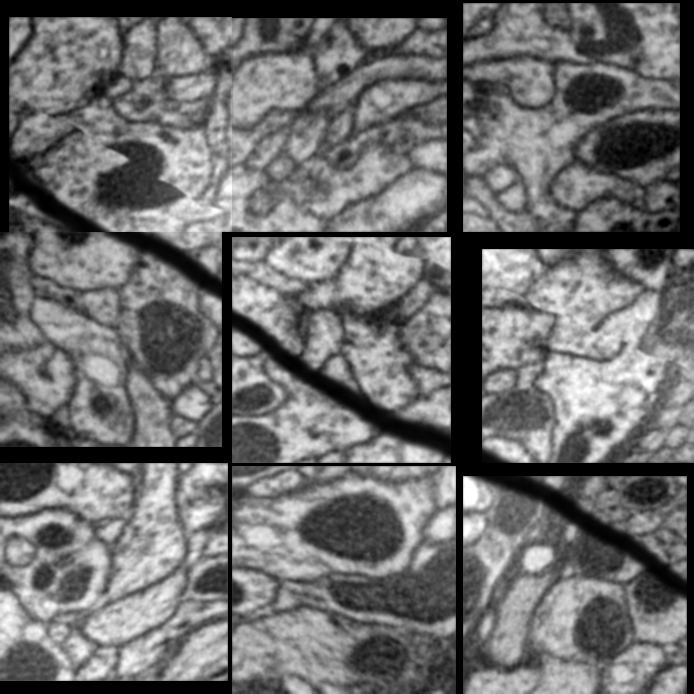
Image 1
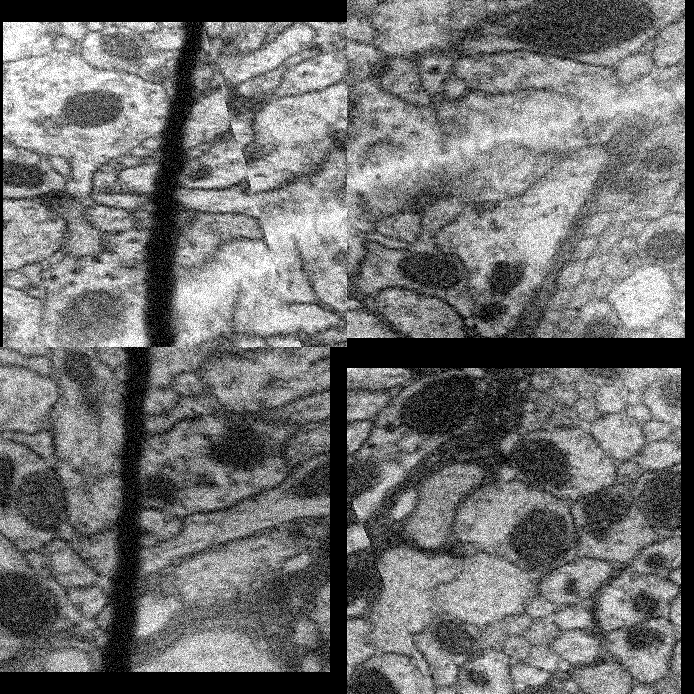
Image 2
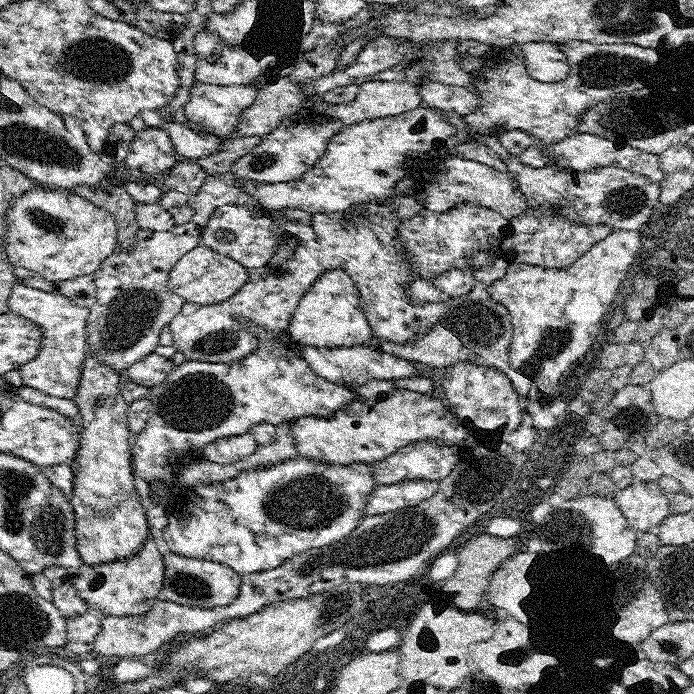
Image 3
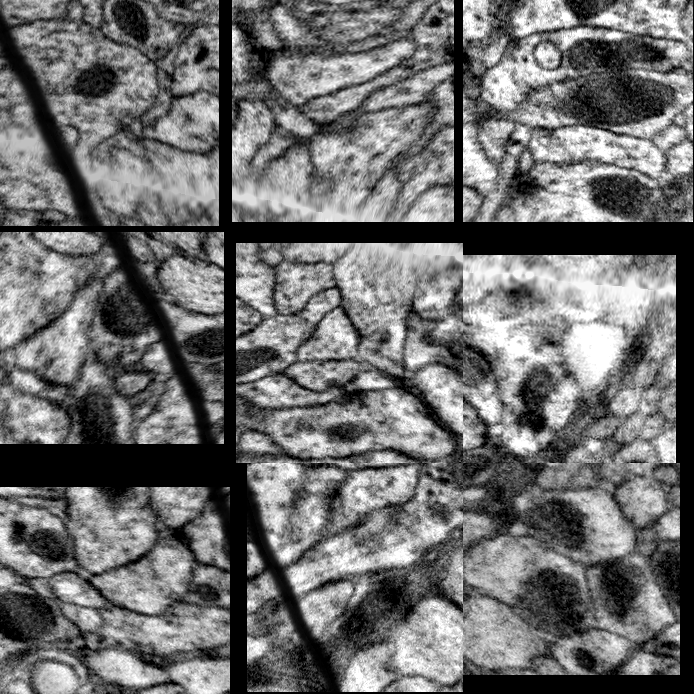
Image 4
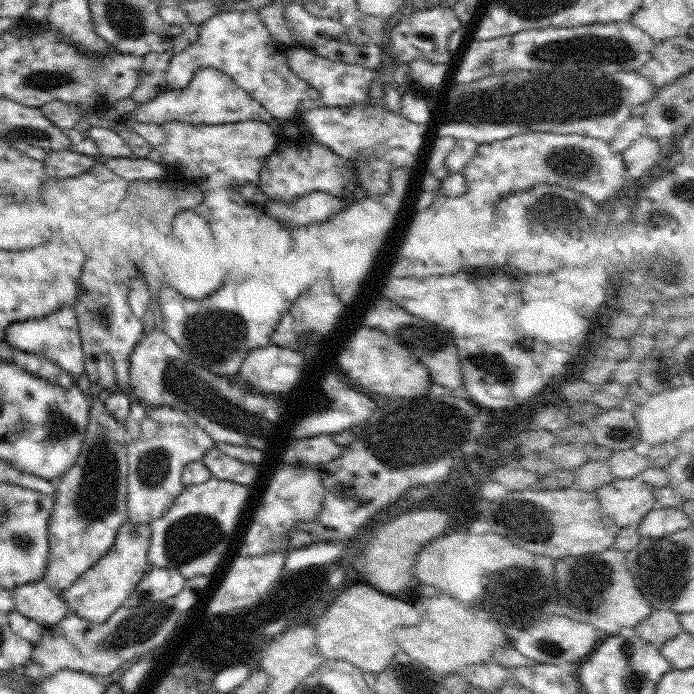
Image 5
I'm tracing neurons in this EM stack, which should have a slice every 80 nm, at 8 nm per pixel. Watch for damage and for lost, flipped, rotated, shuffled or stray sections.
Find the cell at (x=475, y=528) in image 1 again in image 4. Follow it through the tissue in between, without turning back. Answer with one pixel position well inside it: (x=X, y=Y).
(x=366, y=490)

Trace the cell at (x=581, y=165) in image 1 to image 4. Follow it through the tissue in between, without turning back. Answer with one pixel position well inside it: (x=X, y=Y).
(x=569, y=144)

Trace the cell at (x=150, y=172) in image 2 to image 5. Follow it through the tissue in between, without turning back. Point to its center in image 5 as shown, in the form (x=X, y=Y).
(x=109, y=143)

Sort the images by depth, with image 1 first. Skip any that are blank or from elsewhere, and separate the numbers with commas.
1, 3, 2, 4, 5

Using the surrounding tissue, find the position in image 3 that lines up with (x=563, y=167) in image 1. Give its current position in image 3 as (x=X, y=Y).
(x=577, y=134)

